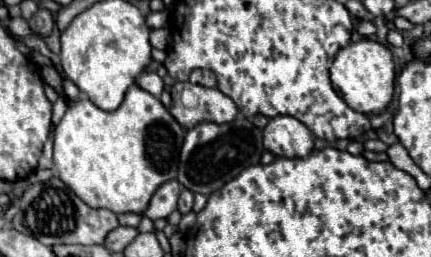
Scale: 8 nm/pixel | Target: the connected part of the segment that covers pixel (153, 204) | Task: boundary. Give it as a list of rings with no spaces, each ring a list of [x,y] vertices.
[[[176,179],[160,185],[150,199],[150,205],[146,209],[146,217],[150,217],[152,221],[168,217],[178,205],[178,195],[180,195],[180,183]]]

